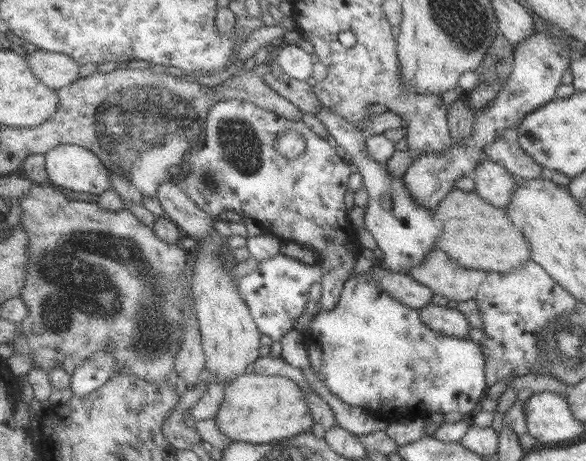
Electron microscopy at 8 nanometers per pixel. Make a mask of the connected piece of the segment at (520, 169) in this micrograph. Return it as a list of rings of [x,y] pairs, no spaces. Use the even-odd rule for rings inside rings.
[[[505,127],[493,142],[483,148],[484,158],[525,180],[547,175],[547,171],[525,154],[525,151],[521,151],[517,140],[516,127]]]

